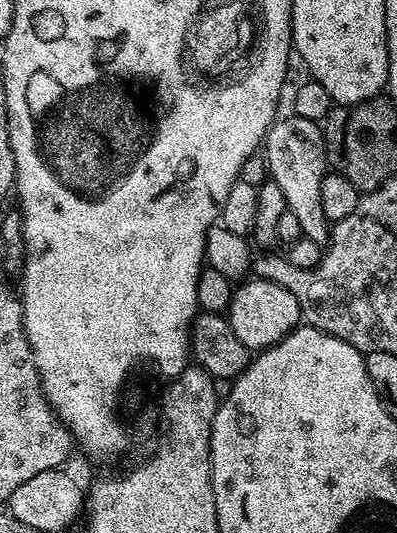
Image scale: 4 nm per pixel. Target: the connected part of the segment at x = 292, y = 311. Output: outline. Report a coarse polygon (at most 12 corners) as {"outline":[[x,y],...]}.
{"outline":[[255,276],[232,291],[226,319],[249,352],[301,325],[282,284]]}

